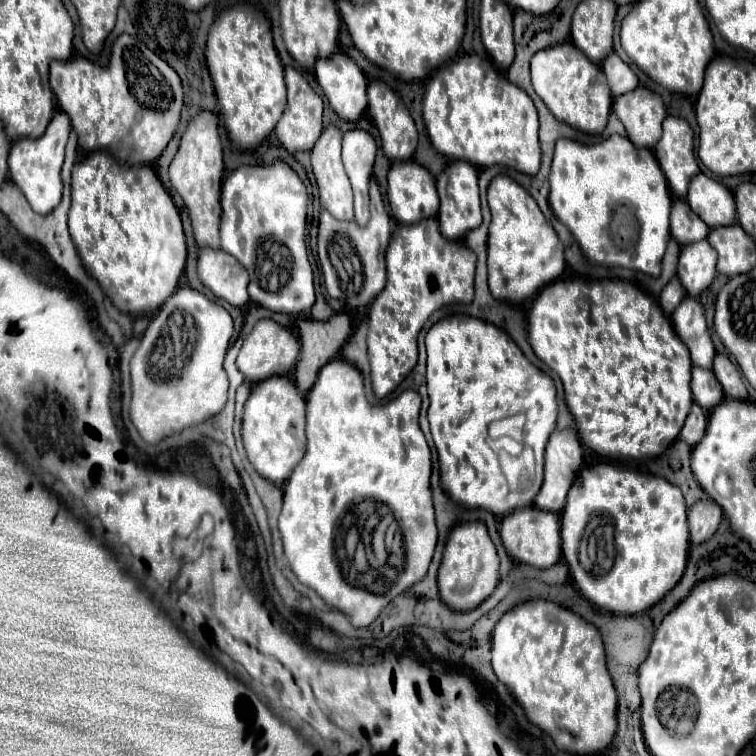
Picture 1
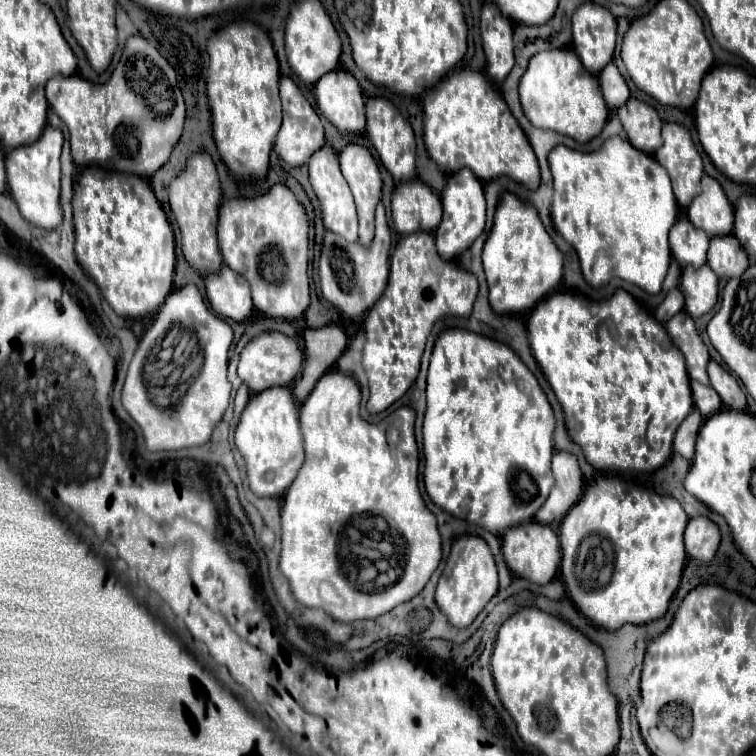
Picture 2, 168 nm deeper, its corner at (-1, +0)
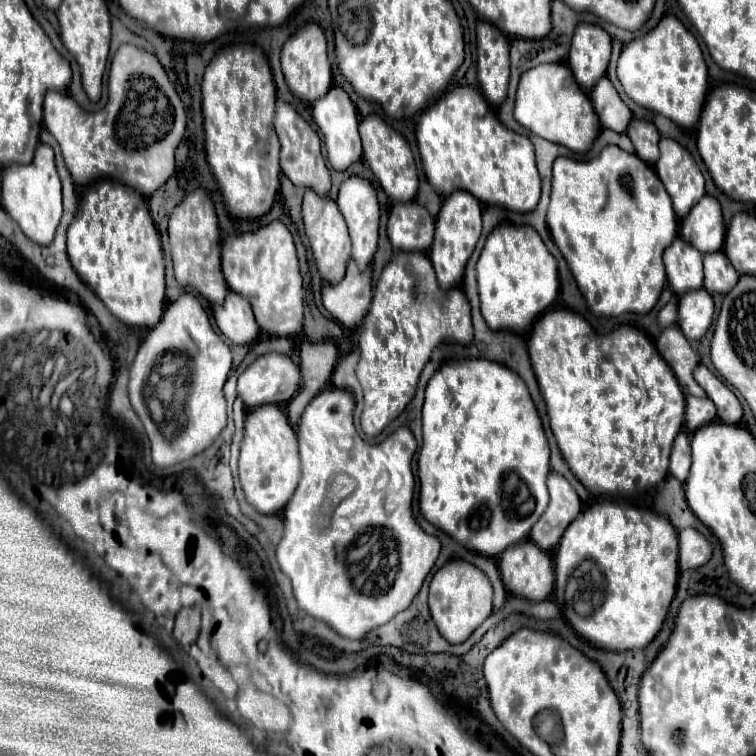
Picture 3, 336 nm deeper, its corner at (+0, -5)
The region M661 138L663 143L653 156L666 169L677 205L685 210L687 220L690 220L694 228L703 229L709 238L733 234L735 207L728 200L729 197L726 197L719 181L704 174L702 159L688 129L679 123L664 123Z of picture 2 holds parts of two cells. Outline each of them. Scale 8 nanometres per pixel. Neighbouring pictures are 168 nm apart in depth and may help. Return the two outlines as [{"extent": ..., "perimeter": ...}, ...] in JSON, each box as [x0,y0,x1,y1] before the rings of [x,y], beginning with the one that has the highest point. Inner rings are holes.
[{"extent":[653,123,704,210],"perimeter":[[[664,123],[661,130],[661,138],[663,143],[653,153],[653,156],[668,173],[674,196],[677,199],[677,205],[681,210],[686,210],[699,192],[701,177],[704,174],[702,159],[690,132],[679,123]]]},{"extent":[685,174,735,238],"perimeter":[[[703,174],[698,195],[685,210],[687,220],[709,238],[733,234],[735,207],[728,199],[719,181]]]}]

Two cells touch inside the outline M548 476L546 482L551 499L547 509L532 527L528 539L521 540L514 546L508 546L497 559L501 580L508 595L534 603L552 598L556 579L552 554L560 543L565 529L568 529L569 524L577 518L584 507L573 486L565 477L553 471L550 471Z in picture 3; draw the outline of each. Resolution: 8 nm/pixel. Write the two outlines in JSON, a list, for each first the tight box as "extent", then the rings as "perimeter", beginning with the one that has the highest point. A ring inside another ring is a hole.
[{"extent":[528,471,584,554],"perimeter":[[[553,471],[548,476],[546,482],[551,499],[543,515],[532,527],[528,539],[541,550],[553,554],[565,529],[581,513],[584,505],[565,477]]]},{"extent":[498,539,555,603],"perimeter":[[[531,539],[508,546],[498,556],[498,570],[508,595],[534,603],[552,598],[555,585],[554,560],[550,553],[541,550]]]}]

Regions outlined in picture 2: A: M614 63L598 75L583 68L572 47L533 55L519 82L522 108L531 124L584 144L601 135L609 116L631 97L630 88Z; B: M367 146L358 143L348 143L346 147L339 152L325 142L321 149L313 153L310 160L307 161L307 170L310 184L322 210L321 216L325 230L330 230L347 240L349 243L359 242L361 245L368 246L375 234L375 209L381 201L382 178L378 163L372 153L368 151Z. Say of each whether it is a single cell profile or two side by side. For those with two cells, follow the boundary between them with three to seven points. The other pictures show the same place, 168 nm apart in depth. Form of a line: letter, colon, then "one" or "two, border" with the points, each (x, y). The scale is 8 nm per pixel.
A: two, border (597, 75), (602, 98), (612, 112)
B: two, border (339, 152), (339, 168), (349, 187), (356, 207), (359, 241)

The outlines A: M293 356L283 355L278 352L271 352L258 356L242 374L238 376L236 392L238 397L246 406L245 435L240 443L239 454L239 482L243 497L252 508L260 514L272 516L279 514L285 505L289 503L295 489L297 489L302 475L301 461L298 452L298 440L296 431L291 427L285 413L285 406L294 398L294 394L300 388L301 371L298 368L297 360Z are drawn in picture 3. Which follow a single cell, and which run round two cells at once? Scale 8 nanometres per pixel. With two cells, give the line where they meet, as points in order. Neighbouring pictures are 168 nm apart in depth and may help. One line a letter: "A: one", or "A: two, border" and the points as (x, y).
A: two, border (284, 408), (275, 404), (264, 404), (247, 410)

